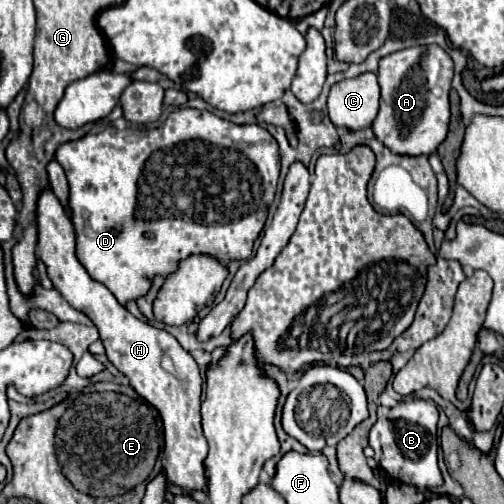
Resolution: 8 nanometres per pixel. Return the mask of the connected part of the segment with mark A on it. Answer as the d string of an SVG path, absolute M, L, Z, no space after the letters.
M410 47L380 61L378 83L382 89L380 111L372 123L374 135L396 155L420 157L436 153L448 135L450 101L448 91L454 75L452 57L440 47Z

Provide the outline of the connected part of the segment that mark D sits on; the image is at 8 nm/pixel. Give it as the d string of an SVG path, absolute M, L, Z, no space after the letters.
M176 109L170 113L170 117L164 121L162 127L154 129L116 129L114 125L108 125L100 133L88 133L86 137L78 141L68 141L58 147L56 161L64 167L68 183L70 183L70 209L72 209L72 223L76 229L76 255L80 263L86 267L92 279L104 283L112 295L124 305L130 299L138 299L140 295L146 295L150 289L150 281L154 275L168 275L176 271L176 265L180 259L186 259L192 253L208 253L222 263L228 263L232 259L248 259L252 253L252 245L258 239L264 223L266 223L266 211L274 199L276 183L280 175L280 155L278 155L278 143L274 137L260 125L236 125L232 121L224 121L216 117L210 111L198 111L198 109Z

